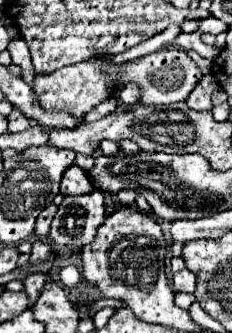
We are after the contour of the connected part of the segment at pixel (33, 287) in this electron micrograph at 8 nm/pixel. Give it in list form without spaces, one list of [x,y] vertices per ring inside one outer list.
[[[30,273],[22,283],[24,283],[24,289],[30,295],[30,299],[36,301],[38,293],[42,291],[42,285],[46,283],[46,275],[44,273]]]

